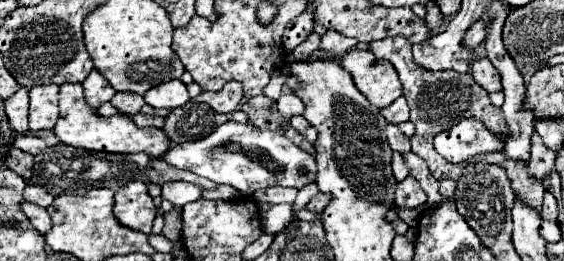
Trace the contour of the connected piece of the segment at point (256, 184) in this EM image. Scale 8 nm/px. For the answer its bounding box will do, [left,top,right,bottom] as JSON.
[162,120,316,196]

